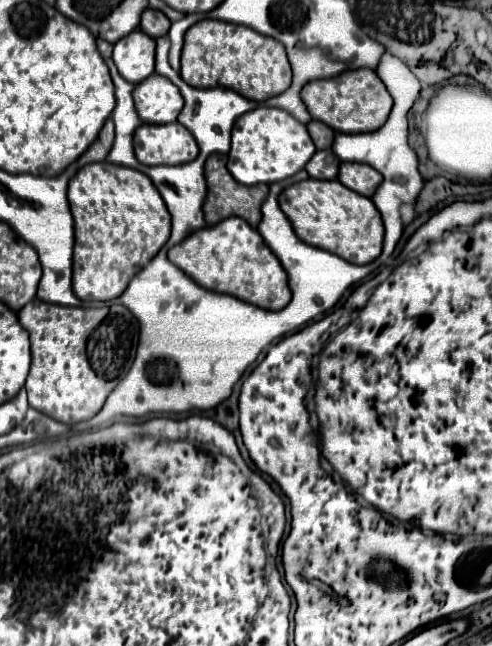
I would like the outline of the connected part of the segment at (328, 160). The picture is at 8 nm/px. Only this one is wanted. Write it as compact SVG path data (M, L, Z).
M316 150L316 154L310 158L310 164L306 164L306 172L310 178L318 180L334 180L338 174L338 156L332 150Z

